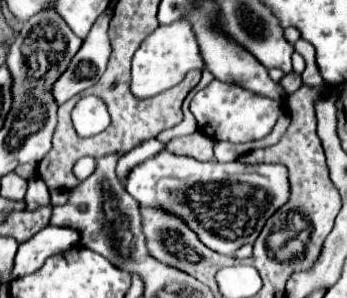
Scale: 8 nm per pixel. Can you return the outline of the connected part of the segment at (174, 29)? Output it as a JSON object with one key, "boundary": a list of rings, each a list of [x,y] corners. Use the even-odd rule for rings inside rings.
{"boundary":[[[178,20],[170,26],[158,26],[148,38],[140,44],[132,58],[132,94],[136,98],[152,98],[172,86],[176,86],[188,70],[202,70],[204,62],[196,44],[192,26],[184,20]]]}

